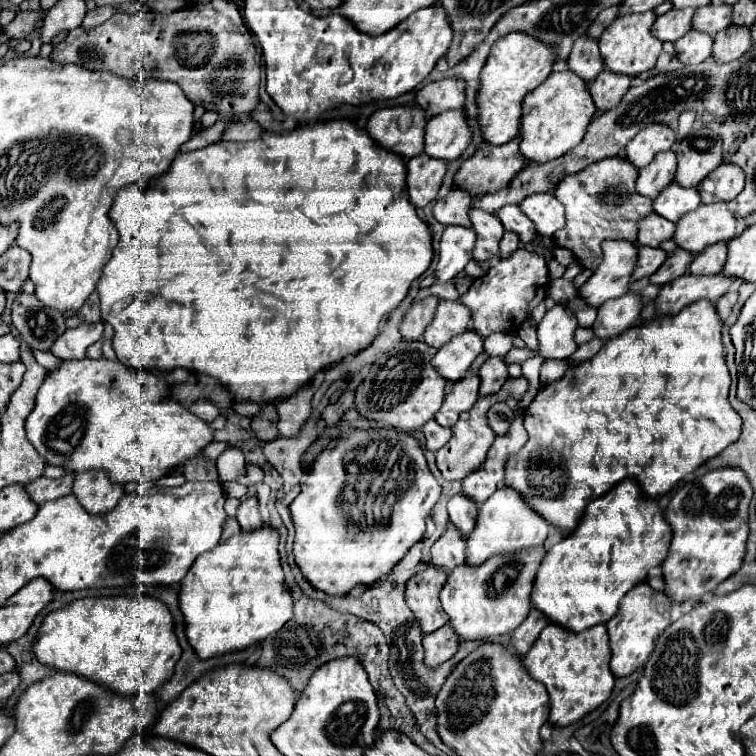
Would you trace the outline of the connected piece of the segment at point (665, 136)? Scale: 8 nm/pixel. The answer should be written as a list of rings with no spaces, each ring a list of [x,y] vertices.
[[[651,123],[627,145],[627,159],[639,169],[647,167],[659,151],[669,151],[677,143],[677,133],[665,123]]]

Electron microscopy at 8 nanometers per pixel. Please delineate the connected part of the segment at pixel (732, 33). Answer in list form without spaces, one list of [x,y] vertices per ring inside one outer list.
[[[731,25],[729,29],[723,29],[715,35],[713,45],[713,59],[715,61],[733,61],[743,57],[745,51],[749,51],[753,45],[751,41],[751,27],[747,25]]]

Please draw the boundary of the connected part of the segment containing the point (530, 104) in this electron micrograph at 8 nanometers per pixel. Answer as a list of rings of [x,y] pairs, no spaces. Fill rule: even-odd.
[[[555,71],[541,83],[537,89],[525,95],[523,99],[523,123],[521,123],[521,153],[529,161],[545,163],[565,155],[569,149],[577,147],[593,117],[595,117],[595,103],[589,93],[587,81],[583,81],[577,73]]]

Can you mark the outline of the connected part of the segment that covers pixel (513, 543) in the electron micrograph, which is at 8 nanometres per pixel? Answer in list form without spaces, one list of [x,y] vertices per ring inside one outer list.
[[[501,485],[481,507],[477,515],[477,525],[473,533],[467,537],[467,557],[469,565],[481,565],[485,559],[497,553],[513,553],[519,549],[541,545],[547,537],[549,523],[527,505],[525,497],[515,489]]]

